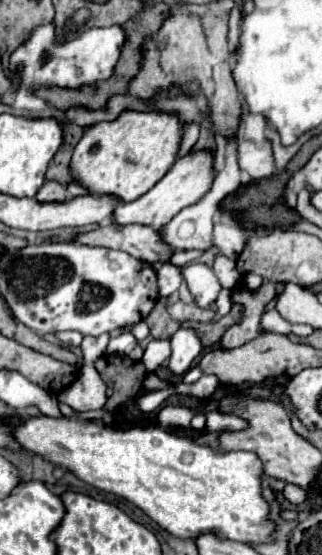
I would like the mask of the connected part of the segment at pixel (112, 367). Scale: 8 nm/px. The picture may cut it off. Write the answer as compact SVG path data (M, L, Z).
M102 356L96 362L96 370L108 386L114 388L112 398L106 402L106 410L116 410L122 402L132 398L146 378L142 362L134 362L128 356Z

